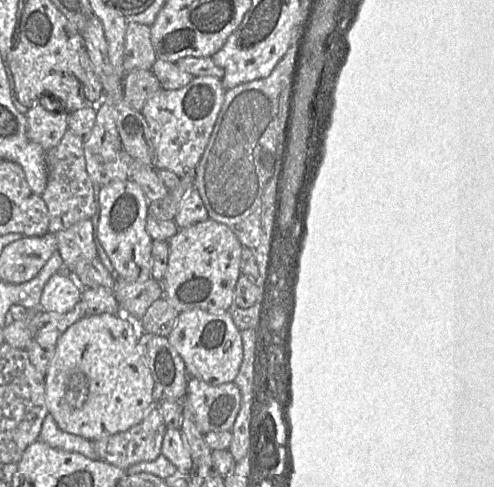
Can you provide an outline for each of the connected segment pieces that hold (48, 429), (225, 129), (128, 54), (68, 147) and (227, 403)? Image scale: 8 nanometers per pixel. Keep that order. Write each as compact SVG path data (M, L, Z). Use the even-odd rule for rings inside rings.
M50 413L45 416L42 422L39 440L51 447L76 452L91 460L99 460L91 441L61 430Z
M299 25L297 28L297 35L294 35L293 37L291 37L291 41L290 41L288 50L283 55L283 57L279 60L279 62L276 64L276 66L274 67L274 69L268 76L254 79L252 81L239 84L233 88L226 89L224 101L219 111L219 114L217 116L216 122L214 124L211 136L201 156L201 159L199 160L196 168L194 169L194 187L197 189L203 201L203 204L208 213L208 217L222 224L227 225L236 235L241 245L251 250L251 252L253 253L256 259L256 264L257 264L258 271L259 271L258 277L261 276L263 280L265 279L269 239L270 239L270 232L271 232L273 212L274 212L276 180L277 180L278 172L280 169L280 163L281 163L281 157L282 157L282 151L283 151L284 123L285 123L286 114L287 114L290 87L293 85L292 83L293 65L296 60L296 54L298 51L298 43L297 43L298 29L299 29Z
M128 22L123 58L126 73L137 69L151 70L156 59L151 43L150 26Z
M69 128L59 144L46 151L45 155L47 185L40 196L48 209L48 232L56 235L80 221L92 218L98 207L97 187L86 170L83 139Z
M190 377L186 398L203 434L232 430L240 410L240 391L234 381L212 386Z

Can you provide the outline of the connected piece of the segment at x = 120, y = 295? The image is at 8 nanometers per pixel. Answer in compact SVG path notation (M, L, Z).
M116 276L114 295L119 304L118 316L127 319L128 314L140 319L150 305L163 296L161 282L153 278L144 282L130 282Z

